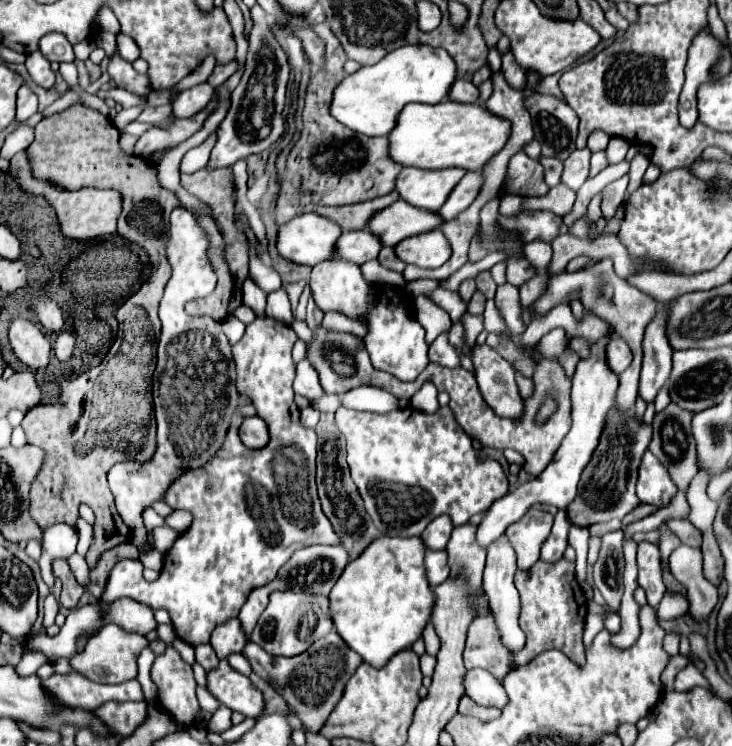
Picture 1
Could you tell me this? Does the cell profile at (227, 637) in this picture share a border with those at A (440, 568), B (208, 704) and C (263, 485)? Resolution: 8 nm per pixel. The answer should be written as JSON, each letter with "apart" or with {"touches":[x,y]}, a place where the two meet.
{"A":"apart","B":"apart","C":{"touches":[220,624]}}

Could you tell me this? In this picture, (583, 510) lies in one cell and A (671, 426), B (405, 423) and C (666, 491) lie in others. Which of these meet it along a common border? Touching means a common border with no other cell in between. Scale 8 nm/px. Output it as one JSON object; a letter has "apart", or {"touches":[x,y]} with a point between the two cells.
{"A":{"touches":[651,436]},"B":"apart","C":{"touches":[637,476]}}

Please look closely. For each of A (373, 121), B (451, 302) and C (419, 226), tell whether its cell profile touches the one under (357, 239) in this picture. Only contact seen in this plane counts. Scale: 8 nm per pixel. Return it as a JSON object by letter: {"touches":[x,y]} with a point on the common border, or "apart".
{"A":"apart","B":"apart","C":{"touches":[375,235]}}

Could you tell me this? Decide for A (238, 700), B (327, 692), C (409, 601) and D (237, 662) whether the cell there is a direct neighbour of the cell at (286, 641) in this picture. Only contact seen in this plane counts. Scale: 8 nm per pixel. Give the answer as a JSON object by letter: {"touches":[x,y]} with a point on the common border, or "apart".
{"A":"apart","B":{"touches":[292,655]},"C":{"touches":[330,613]},"D":"apart"}

